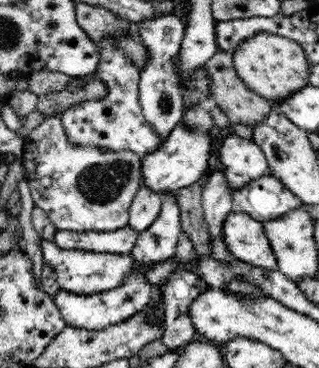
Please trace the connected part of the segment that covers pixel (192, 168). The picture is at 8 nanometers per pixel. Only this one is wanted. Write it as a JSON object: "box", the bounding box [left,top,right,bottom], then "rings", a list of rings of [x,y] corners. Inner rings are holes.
{"box":[142,123,213,193],"rings":[[[179,123],[165,143],[159,146],[152,154],[145,155],[142,160],[142,183],[155,193],[163,191],[177,191],[197,183],[209,166],[209,157],[213,138],[209,131],[193,131],[189,125]]]}

